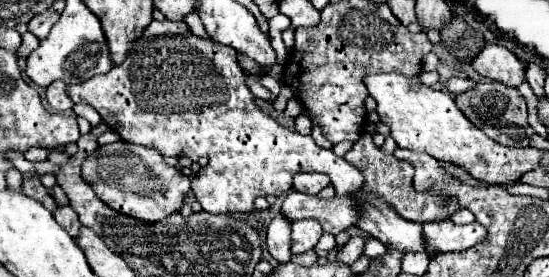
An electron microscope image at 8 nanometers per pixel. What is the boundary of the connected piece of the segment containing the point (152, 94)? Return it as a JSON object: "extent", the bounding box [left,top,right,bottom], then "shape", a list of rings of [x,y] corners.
{"extent":[66,20,436,258],"shape":[[[152,20],[152,24],[144,30],[142,38],[138,38],[138,40],[134,42],[132,50],[128,52],[126,60],[124,60],[122,64],[114,66],[108,74],[94,76],[94,78],[90,78],[90,80],[86,80],[86,82],[80,82],[80,84],[76,84],[76,86],[68,86],[66,92],[68,92],[68,96],[74,100],[74,104],[90,104],[92,108],[96,108],[98,114],[102,116],[102,120],[108,124],[108,128],[114,130],[114,132],[118,132],[124,142],[142,144],[142,146],[154,148],[154,150],[158,150],[162,156],[190,156],[192,160],[198,160],[200,156],[206,156],[208,164],[199,170],[196,179],[191,184],[191,188],[196,200],[198,200],[198,202],[202,204],[202,208],[204,208],[206,212],[210,212],[210,214],[230,214],[230,212],[232,212],[232,214],[234,214],[234,212],[238,212],[238,214],[254,214],[254,212],[256,212],[256,208],[254,208],[254,198],[258,198],[258,196],[280,196],[280,194],[288,192],[288,190],[292,188],[292,178],[294,178],[294,174],[298,174],[298,172],[324,172],[324,174],[330,176],[330,180],[332,180],[332,184],[334,184],[334,190],[336,190],[336,196],[354,196],[354,198],[356,198],[356,206],[358,206],[358,210],[360,210],[360,212],[358,212],[358,222],[356,222],[356,226],[358,226],[360,230],[364,230],[364,232],[368,232],[370,236],[378,238],[382,244],[394,246],[396,250],[402,250],[402,252],[428,252],[430,258],[436,256],[436,254],[432,254],[432,252],[426,248],[426,242],[424,242],[424,238],[422,238],[422,226],[420,226],[418,222],[404,220],[404,218],[402,218],[392,206],[388,206],[388,202],[386,202],[384,198],[380,198],[378,194],[360,194],[360,190],[362,190],[362,186],[364,186],[364,176],[362,176],[362,172],[360,172],[356,166],[352,166],[352,164],[346,162],[344,158],[336,156],[332,150],[324,150],[324,148],[316,146],[316,142],[312,142],[310,136],[302,136],[302,134],[298,134],[296,130],[284,128],[284,126],[280,126],[274,118],[262,114],[262,112],[254,106],[254,102],[252,102],[252,92],[248,90],[248,86],[246,86],[246,82],[244,82],[244,70],[240,68],[240,64],[238,64],[238,60],[236,60],[236,52],[234,52],[232,48],[222,46],[222,44],[210,44],[208,40],[194,36],[194,34],[190,32],[190,28],[188,28],[184,22],[178,24],[178,22],[172,22],[172,20],[162,20],[162,22]]]}

